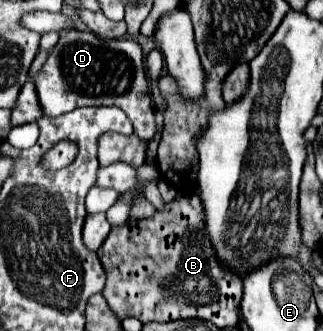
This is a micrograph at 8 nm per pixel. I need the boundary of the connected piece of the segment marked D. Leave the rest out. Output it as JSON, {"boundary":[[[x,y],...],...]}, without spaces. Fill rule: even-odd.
{"boundary":[[[68,30],[50,50],[42,70],[30,80],[36,86],[44,116],[60,116],[80,106],[116,106],[126,112],[138,138],[150,140],[154,136],[144,56],[132,40],[104,40],[88,30]]]}

